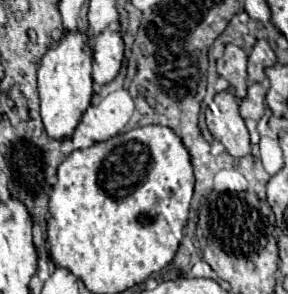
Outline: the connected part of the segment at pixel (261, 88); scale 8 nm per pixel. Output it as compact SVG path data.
M252 83L250 87L248 87L248 95L242 99L242 103L240 103L240 115L244 117L244 119L254 119L254 121L258 121L262 115L264 115L264 101L266 101L266 93L268 93L268 89L266 89L266 85L262 85L262 83Z

